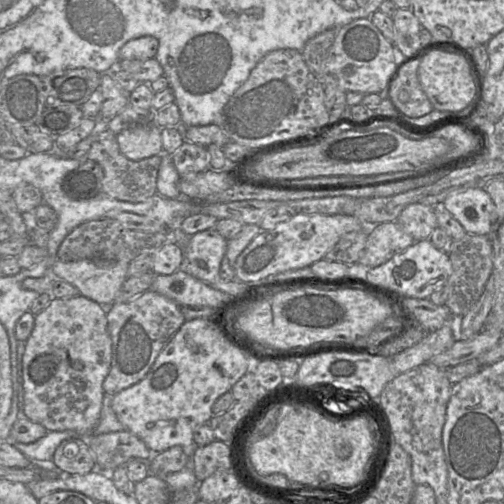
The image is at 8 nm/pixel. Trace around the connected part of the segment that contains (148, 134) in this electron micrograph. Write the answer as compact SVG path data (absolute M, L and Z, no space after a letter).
M154 122L123 129L117 135L120 152L133 161L162 154L161 129Z

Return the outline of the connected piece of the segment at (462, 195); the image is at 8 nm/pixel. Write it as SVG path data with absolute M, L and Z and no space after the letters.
M483 188L453 191L443 201L443 206L467 233L490 233L494 223L494 204Z

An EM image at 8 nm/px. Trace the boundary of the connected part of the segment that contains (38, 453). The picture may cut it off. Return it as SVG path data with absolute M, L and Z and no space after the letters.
M71 430L61 432L47 432L47 434L34 443L13 443L32 464L50 465L57 447L65 440L79 436Z

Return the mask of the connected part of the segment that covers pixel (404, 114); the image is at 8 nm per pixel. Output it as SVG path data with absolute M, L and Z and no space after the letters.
M420 60L406 63L389 86L386 96L400 115L398 119L420 118L433 111L433 105L424 93L418 79Z

